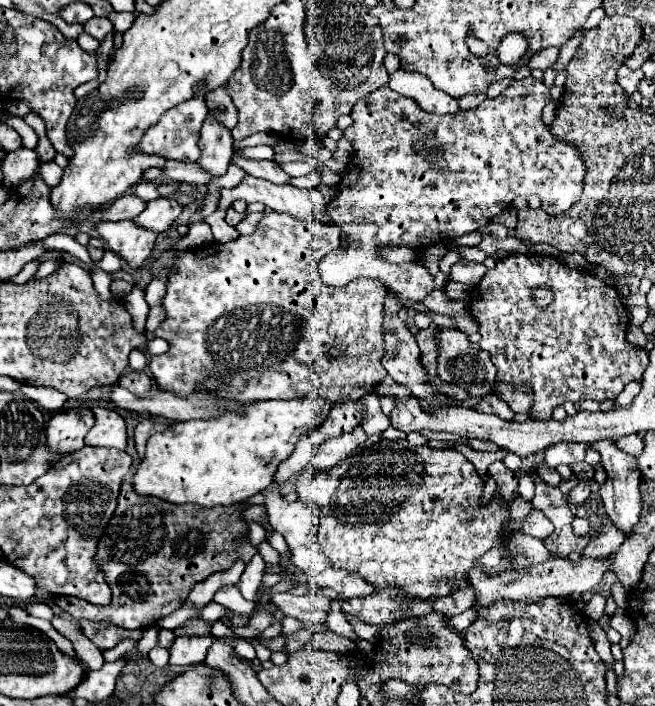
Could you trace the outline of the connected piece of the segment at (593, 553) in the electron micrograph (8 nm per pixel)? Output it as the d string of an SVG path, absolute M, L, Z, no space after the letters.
M605 519L601 533L583 549L581 557L585 557L585 559L611 559L619 551L623 541L625 541L625 535L621 535L621 531L617 531L617 527L613 527L609 523L609 519Z

